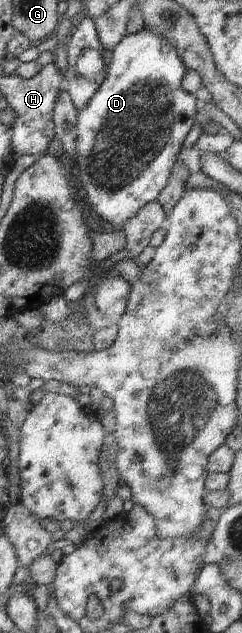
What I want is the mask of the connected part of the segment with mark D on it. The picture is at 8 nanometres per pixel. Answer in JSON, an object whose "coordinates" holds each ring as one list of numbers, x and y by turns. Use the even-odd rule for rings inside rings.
{"coordinates":[[142,29,116,46,112,53,107,79,100,85,91,103,79,110,78,157,75,173,87,192,91,208,114,227,127,228,134,216,147,204,156,202,168,186,168,178,188,146,187,137,196,124,195,95,182,88,188,72,168,38]]}

